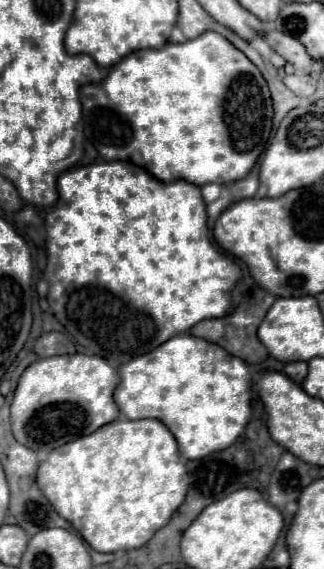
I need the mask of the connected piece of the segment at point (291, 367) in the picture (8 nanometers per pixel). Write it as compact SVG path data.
M289 362L289 364L285 364L283 374L289 376L293 382L301 384L307 376L307 362Z

